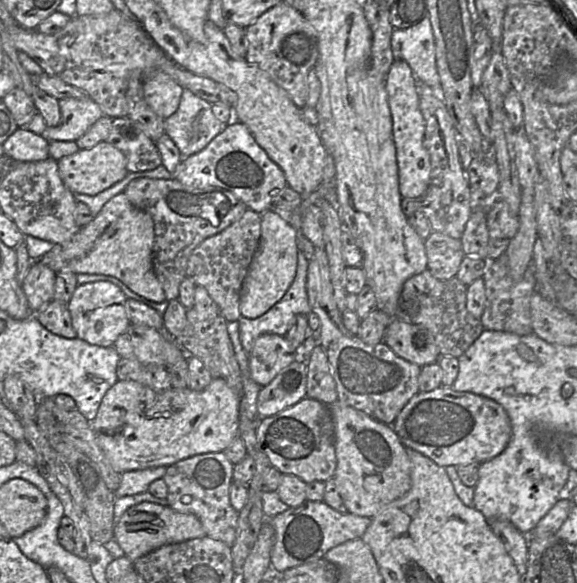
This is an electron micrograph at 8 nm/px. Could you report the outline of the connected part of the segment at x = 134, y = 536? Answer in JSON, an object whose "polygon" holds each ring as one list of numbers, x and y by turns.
{"polygon":[[141,502,127,509,114,528,115,540,132,562,164,545,205,536,205,530,195,515,177,512,167,505,151,502]]}

